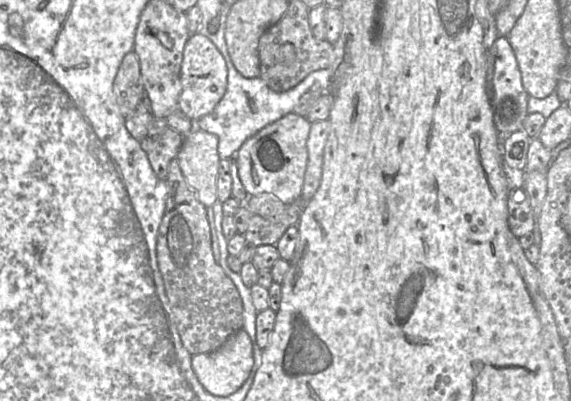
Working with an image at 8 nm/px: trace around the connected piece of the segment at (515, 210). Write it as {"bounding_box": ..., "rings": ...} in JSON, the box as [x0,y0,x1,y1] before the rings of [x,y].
{"bounding_box":[507,187,535,238],"rings":[[[523,187],[511,188],[507,198],[508,227],[511,233],[519,238],[532,233],[535,228],[535,217],[530,198]]]}

